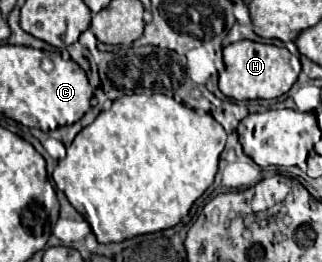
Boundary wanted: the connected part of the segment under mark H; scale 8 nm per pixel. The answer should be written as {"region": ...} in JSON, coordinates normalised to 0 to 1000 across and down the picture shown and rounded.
{"region":[[[767,149],[705,172],[689,206],[699,260],[680,282],[677,332],[702,370],[733,385],[873,370],[910,332],[938,263],[932,225],[885,179],[792,164]]]}

